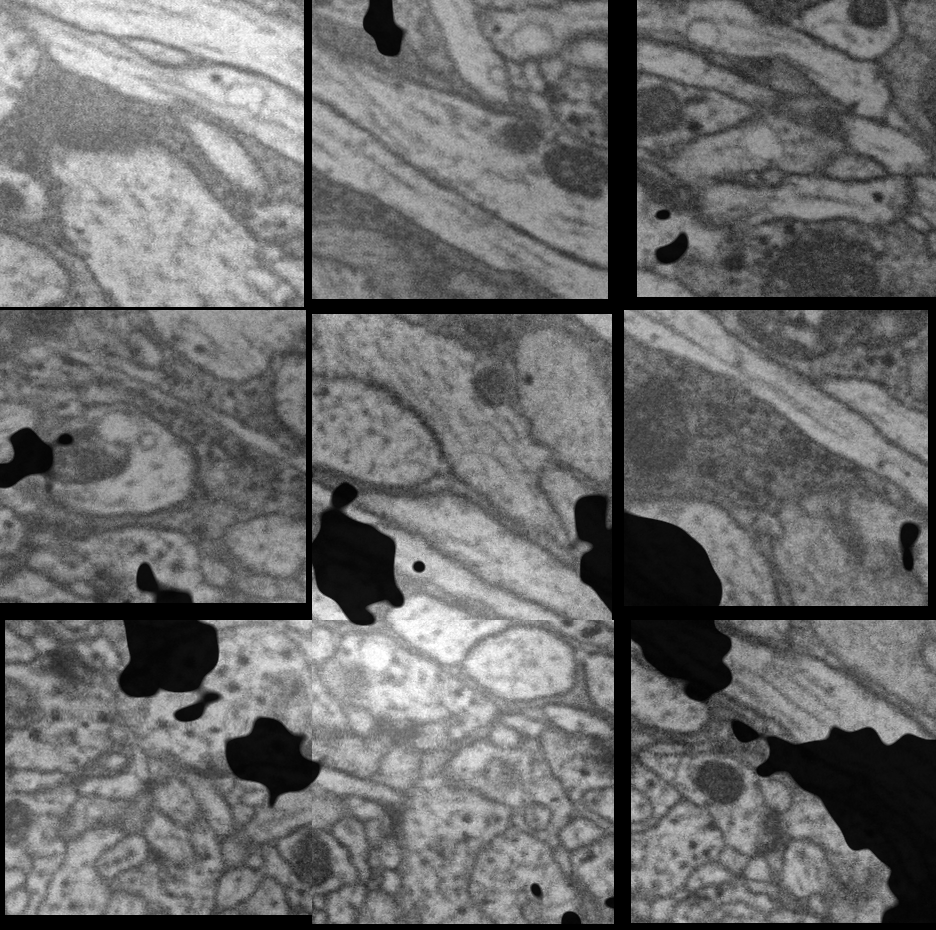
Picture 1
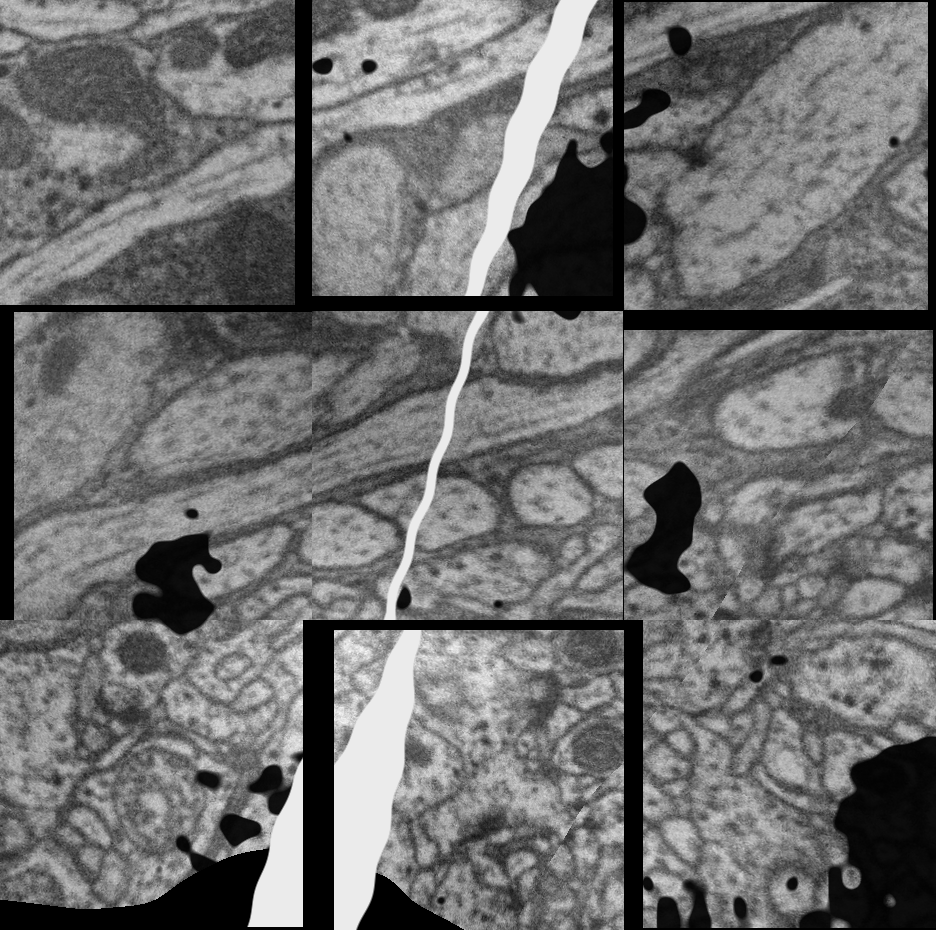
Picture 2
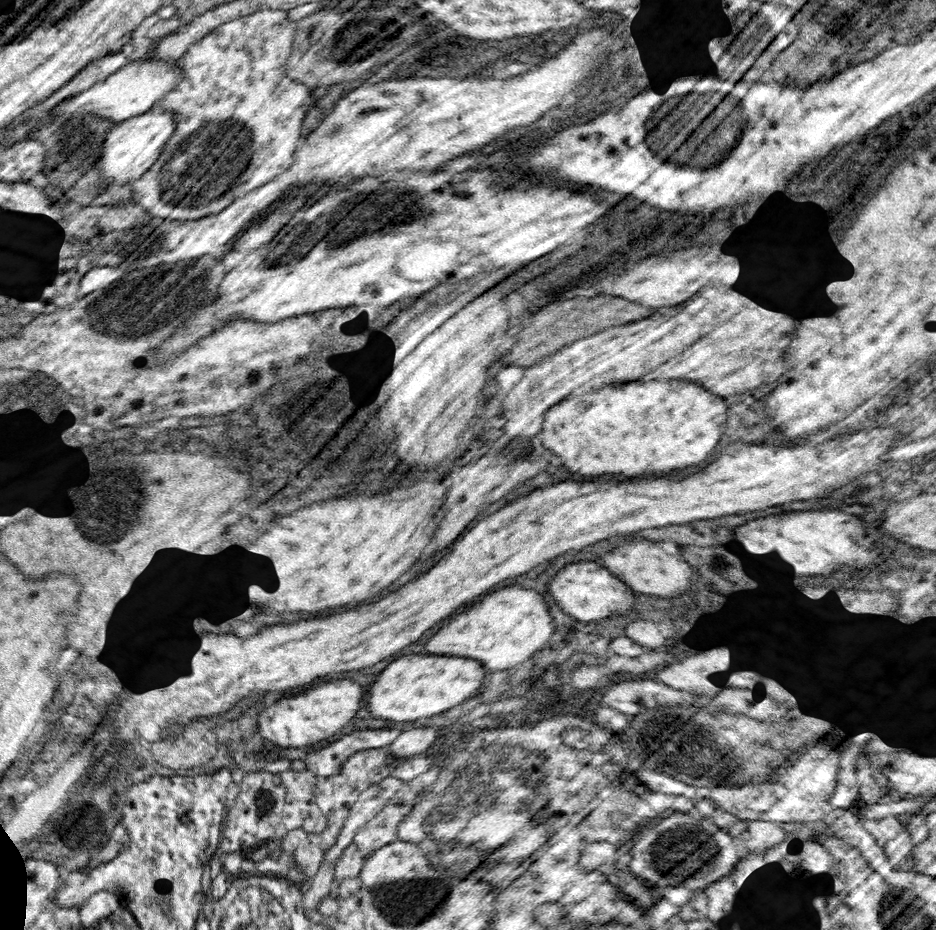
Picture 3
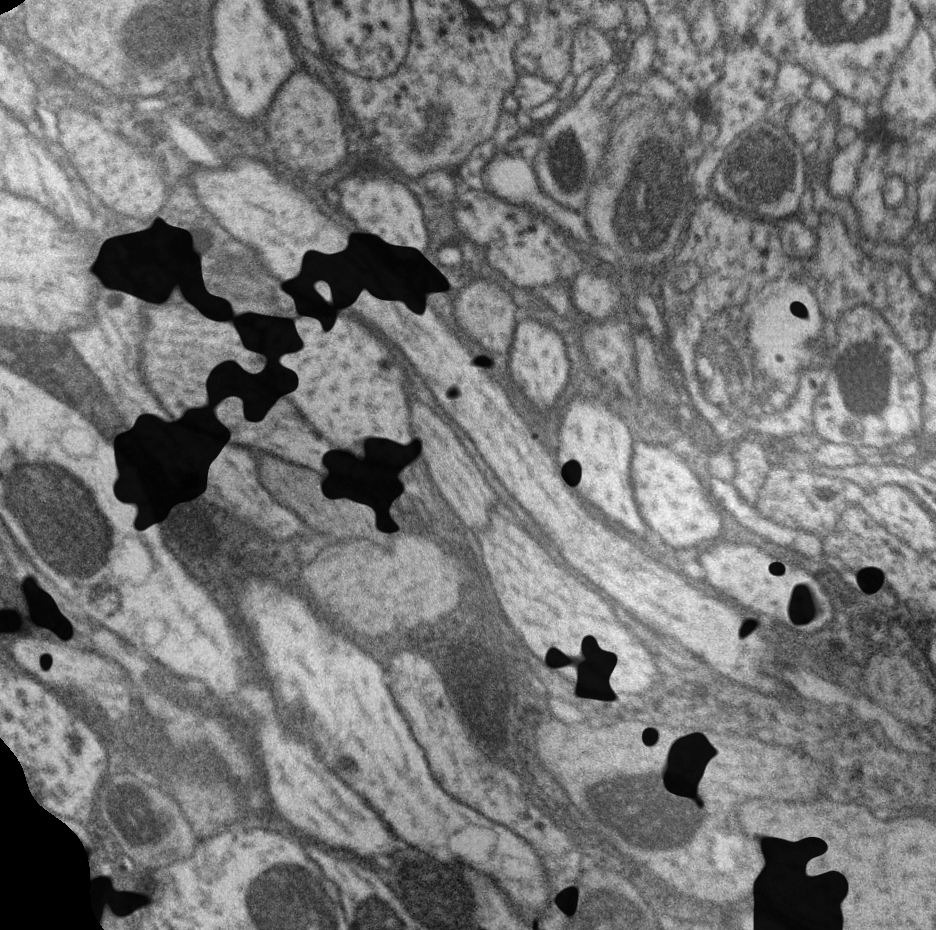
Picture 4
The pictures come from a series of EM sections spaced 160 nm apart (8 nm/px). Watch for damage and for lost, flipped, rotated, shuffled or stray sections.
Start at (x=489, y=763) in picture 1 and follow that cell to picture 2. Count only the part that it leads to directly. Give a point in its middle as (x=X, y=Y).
(x=297, y=668)

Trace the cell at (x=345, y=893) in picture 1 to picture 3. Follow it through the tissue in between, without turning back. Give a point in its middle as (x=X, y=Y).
(x=665, y=924)

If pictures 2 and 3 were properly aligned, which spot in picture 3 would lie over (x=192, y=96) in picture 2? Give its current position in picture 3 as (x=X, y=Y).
(x=285, y=287)

